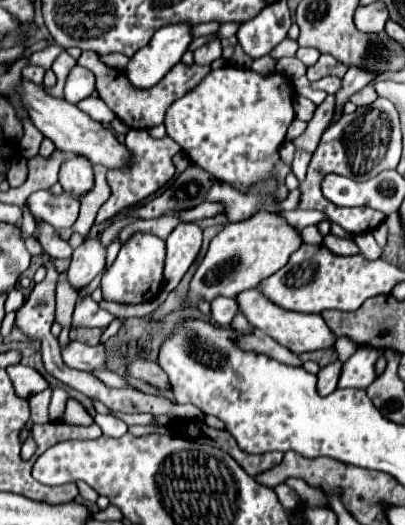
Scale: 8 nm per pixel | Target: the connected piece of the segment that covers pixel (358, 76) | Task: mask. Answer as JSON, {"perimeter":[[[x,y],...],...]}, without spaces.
{"perimeter":[[[348,68],[346,76],[342,78],[342,86],[340,86],[340,92],[336,92],[336,112],[334,112],[334,120],[338,120],[342,116],[342,108],[344,104],[350,100],[352,94],[356,94],[358,90],[362,90],[376,74],[370,74],[362,68]]]}

